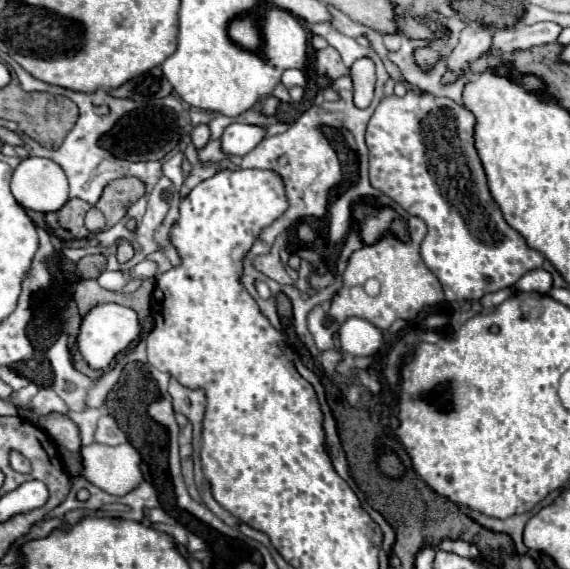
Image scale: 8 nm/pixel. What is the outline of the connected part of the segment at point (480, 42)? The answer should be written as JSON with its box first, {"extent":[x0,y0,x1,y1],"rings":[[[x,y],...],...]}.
{"extent":[442,23,494,85],"rings":[[[472,23],[460,33],[460,43],[450,53],[448,63],[446,63],[446,73],[442,77],[444,85],[454,83],[460,75],[468,73],[470,65],[490,51],[490,47],[492,47],[492,33],[494,33],[492,29],[476,27]]]}

